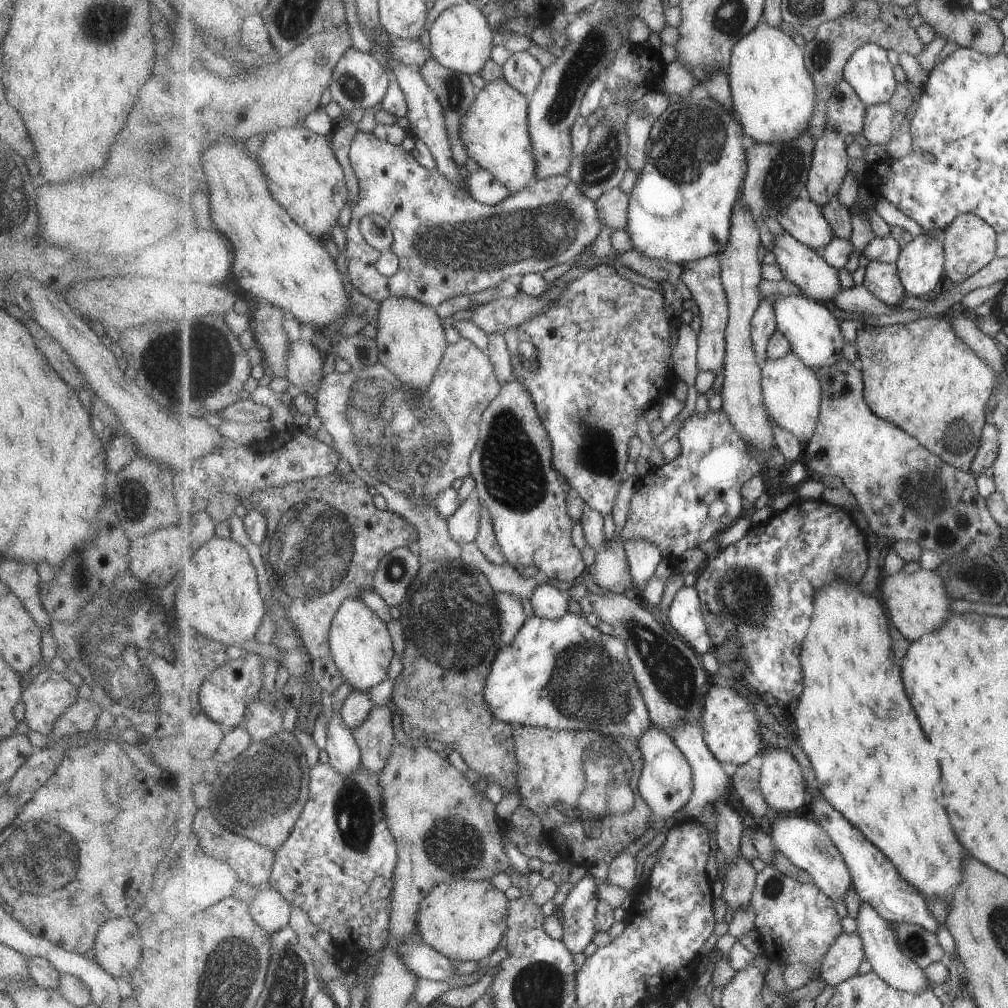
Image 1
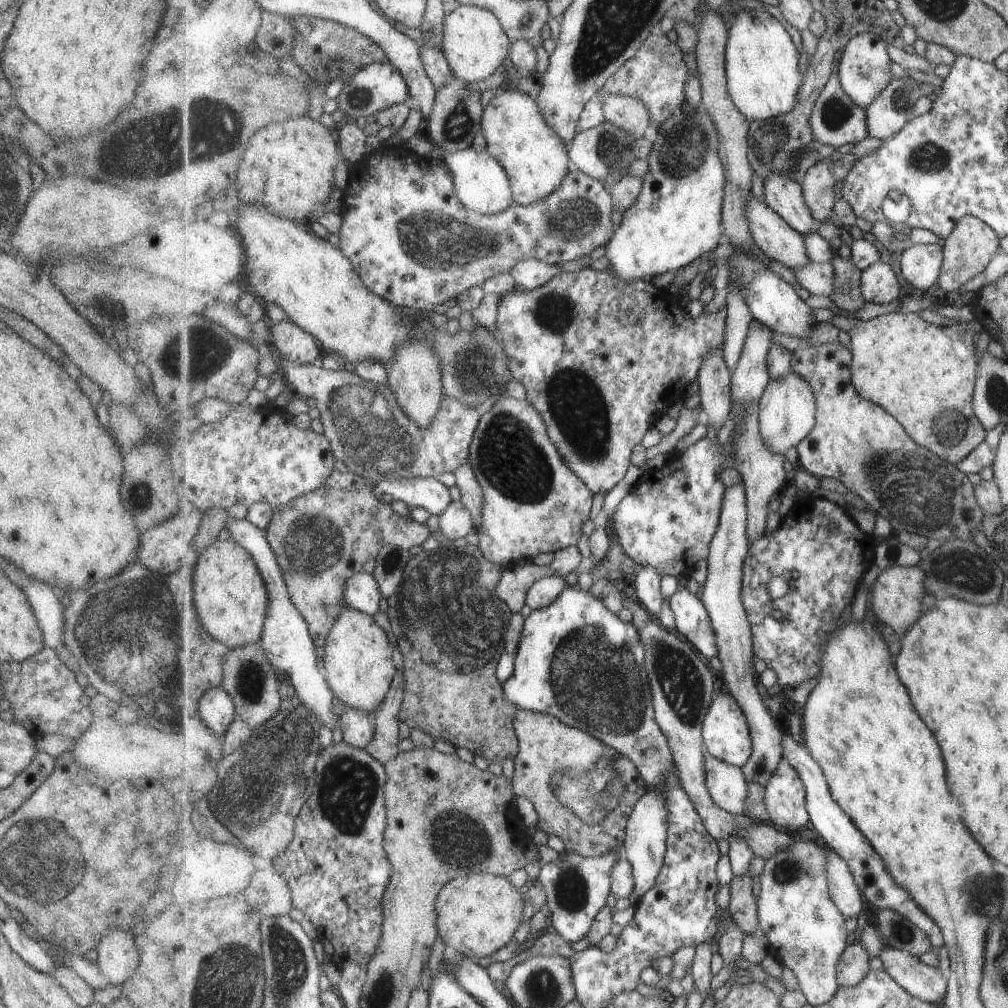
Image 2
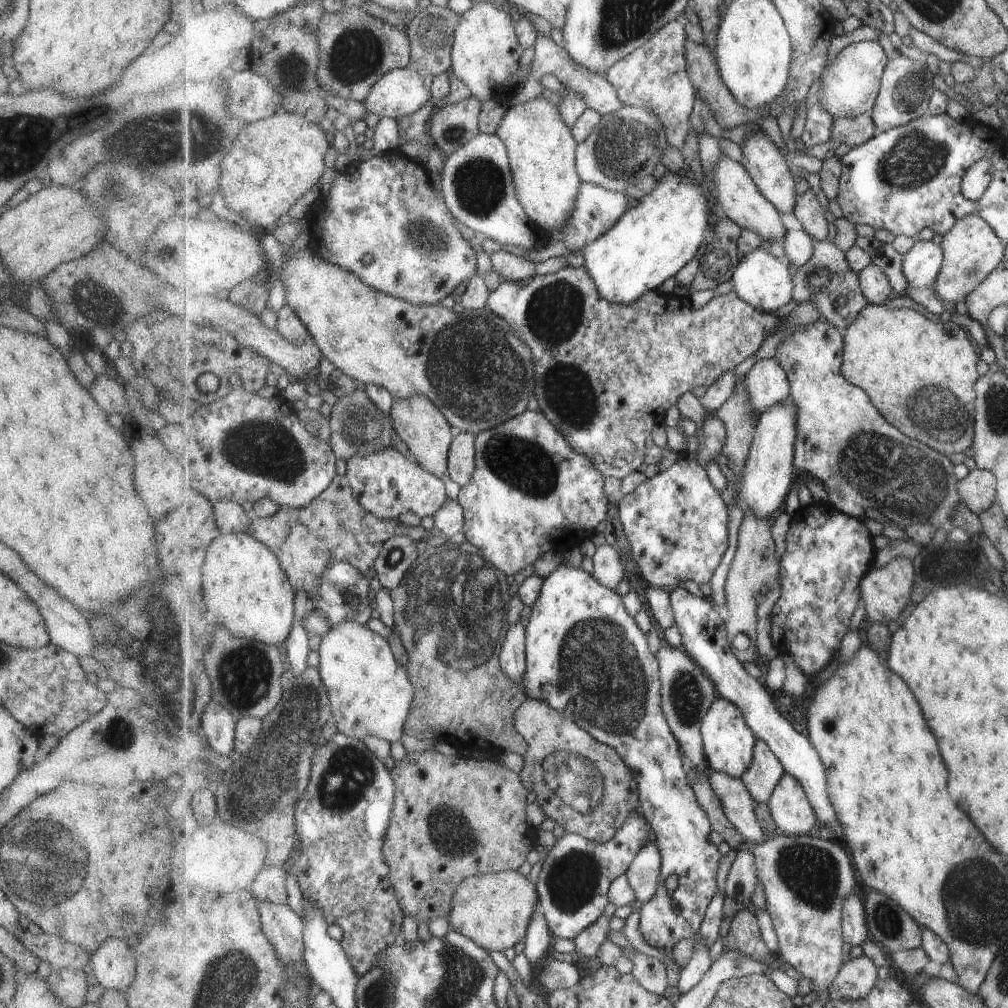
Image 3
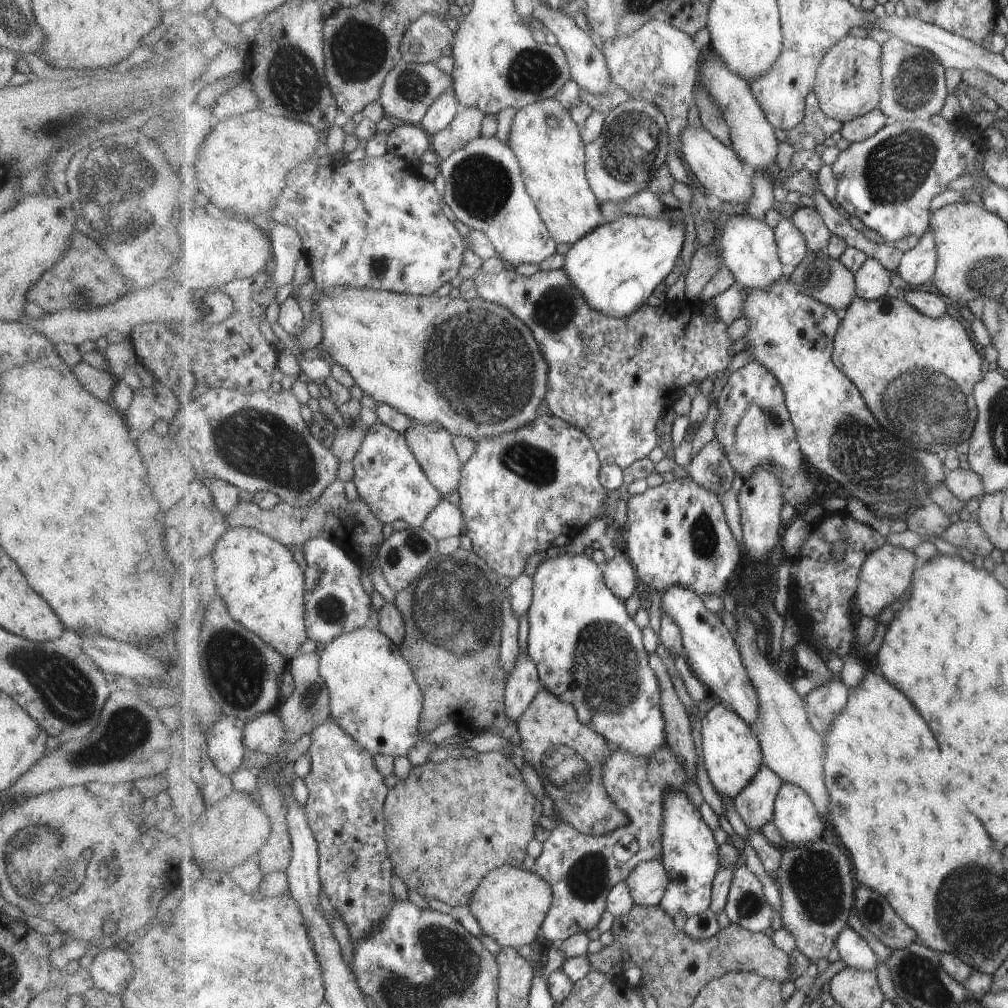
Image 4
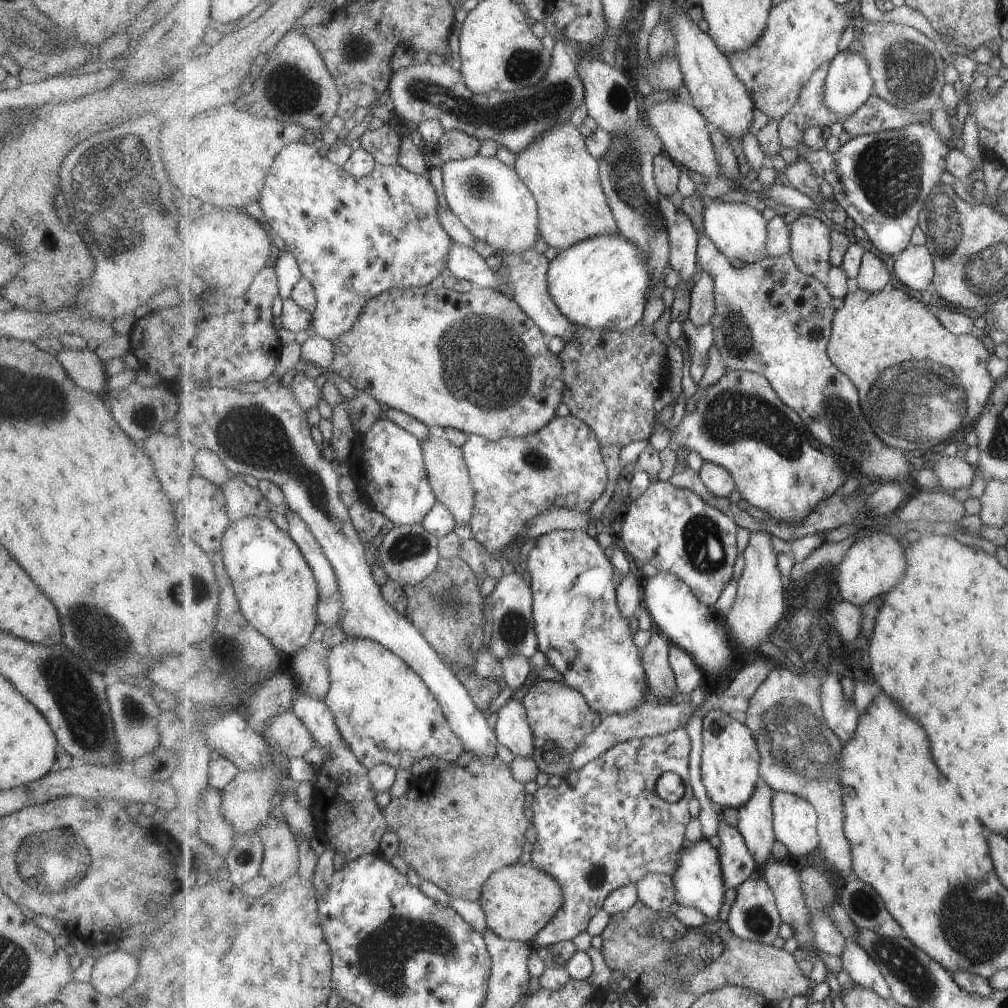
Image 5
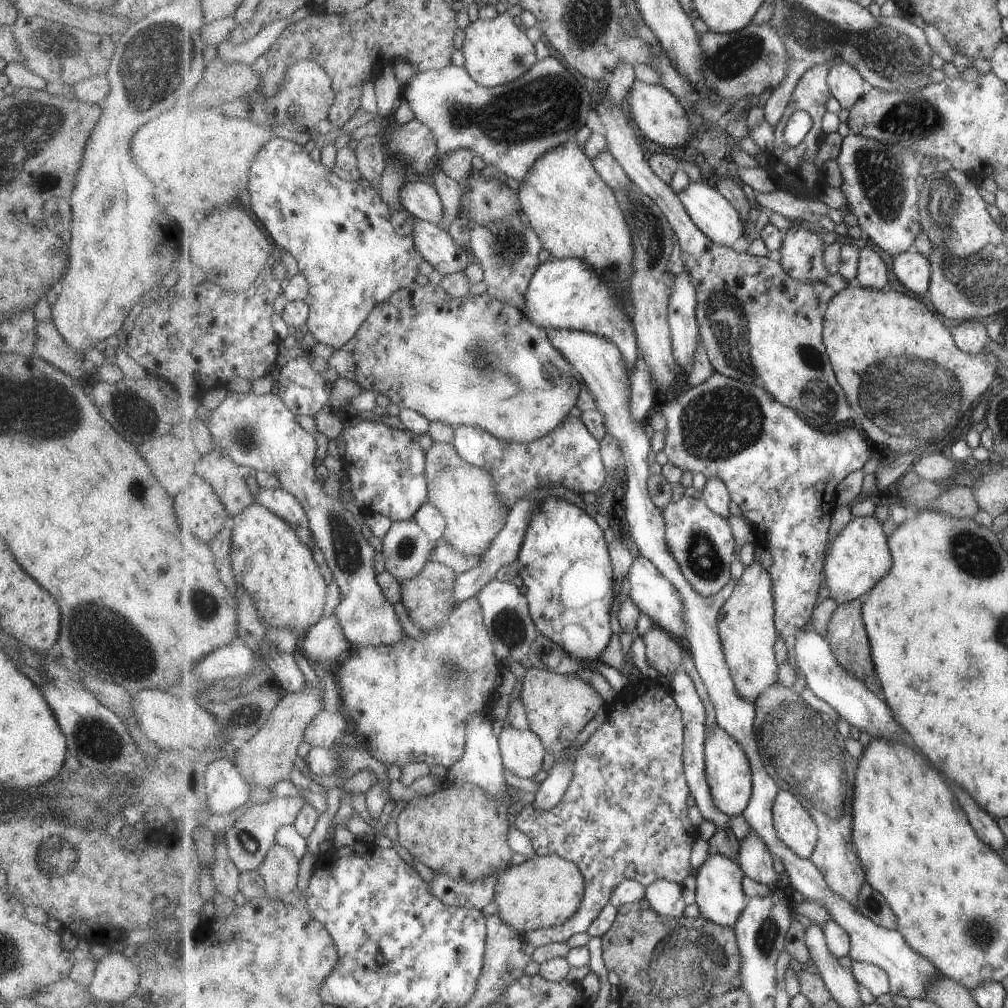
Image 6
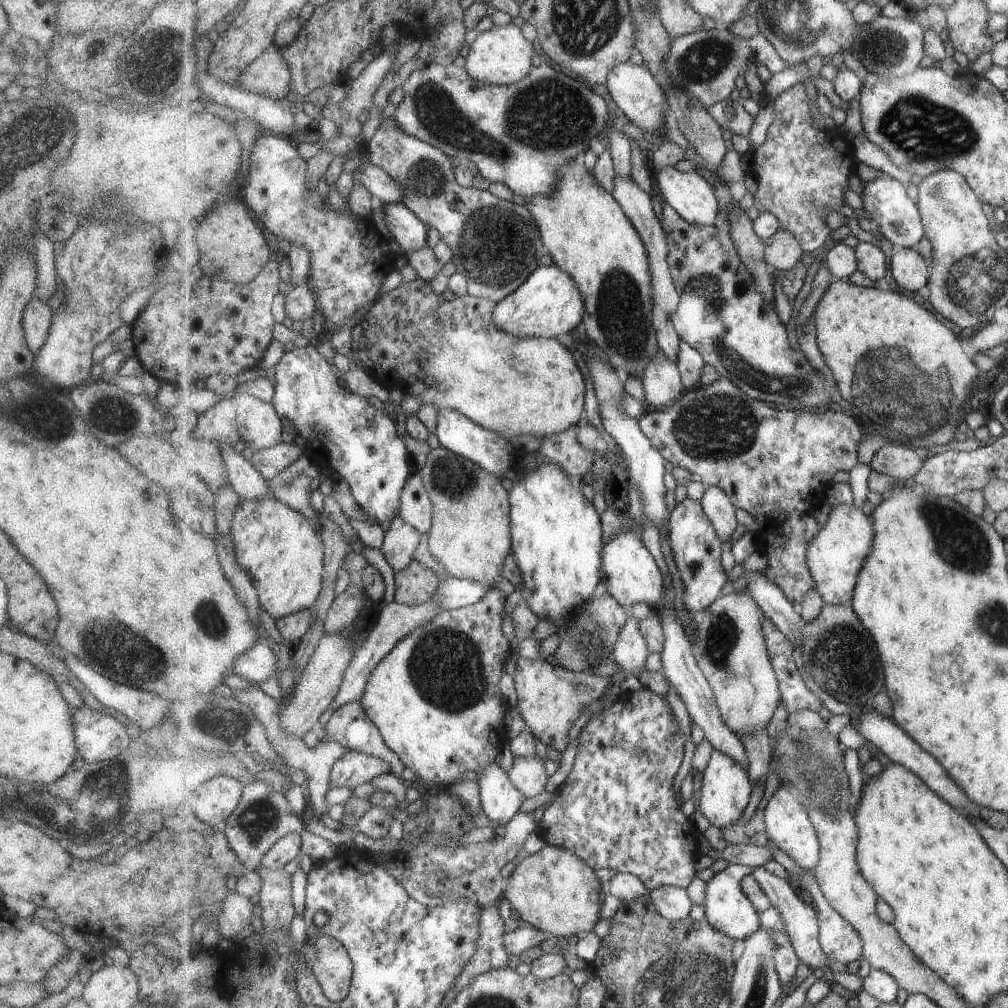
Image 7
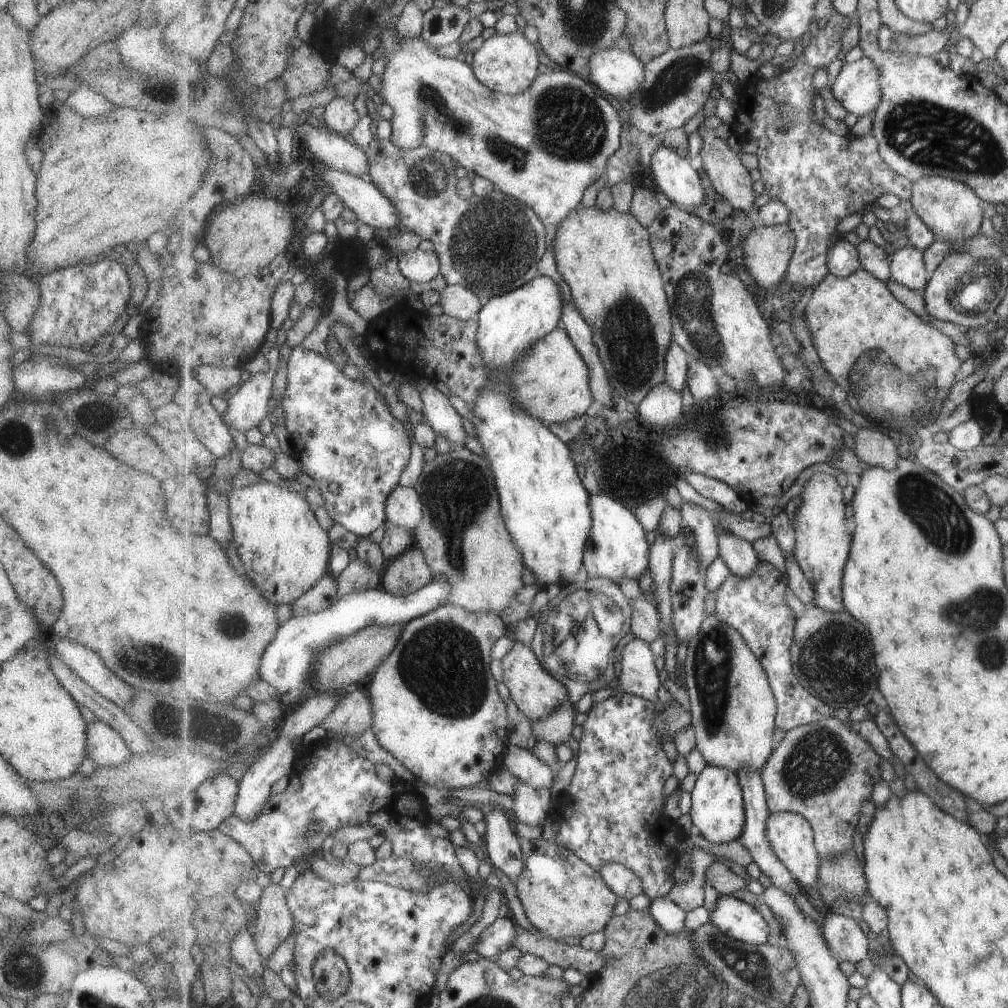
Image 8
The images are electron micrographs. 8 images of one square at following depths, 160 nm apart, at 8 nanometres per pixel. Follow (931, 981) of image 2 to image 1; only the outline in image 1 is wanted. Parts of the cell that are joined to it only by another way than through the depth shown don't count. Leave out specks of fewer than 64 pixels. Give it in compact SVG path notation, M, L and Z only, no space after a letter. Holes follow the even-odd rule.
M862 902L859 906L855 921L857 923L855 932L863 938L866 960L871 964L873 971L877 972L885 982L895 989L911 992L911 994L925 992L933 986L931 980L927 978L927 972L899 948L894 924L882 918L869 902Z

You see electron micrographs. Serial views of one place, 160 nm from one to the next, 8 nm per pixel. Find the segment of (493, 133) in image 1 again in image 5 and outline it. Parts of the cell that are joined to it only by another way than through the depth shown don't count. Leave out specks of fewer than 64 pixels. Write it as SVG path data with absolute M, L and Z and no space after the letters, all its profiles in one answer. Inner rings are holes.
M571 121L544 132L515 156L515 167L533 192L540 212L540 229L548 246L565 250L597 235L620 233L601 184L600 160L589 152L587 138Z

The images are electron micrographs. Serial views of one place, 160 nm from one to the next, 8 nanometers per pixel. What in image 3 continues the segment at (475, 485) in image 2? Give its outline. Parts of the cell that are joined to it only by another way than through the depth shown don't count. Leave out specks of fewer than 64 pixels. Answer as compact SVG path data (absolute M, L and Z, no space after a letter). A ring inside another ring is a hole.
M458 432L453 439L448 458L448 478L459 486L467 486L476 469L476 435Z

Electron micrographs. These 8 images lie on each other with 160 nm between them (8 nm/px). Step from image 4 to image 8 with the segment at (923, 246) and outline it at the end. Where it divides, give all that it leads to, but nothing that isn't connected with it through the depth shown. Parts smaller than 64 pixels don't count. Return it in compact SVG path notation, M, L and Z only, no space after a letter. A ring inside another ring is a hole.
M903 246L892 258L892 279L898 284L922 293L930 281L931 273L925 264L924 251Z

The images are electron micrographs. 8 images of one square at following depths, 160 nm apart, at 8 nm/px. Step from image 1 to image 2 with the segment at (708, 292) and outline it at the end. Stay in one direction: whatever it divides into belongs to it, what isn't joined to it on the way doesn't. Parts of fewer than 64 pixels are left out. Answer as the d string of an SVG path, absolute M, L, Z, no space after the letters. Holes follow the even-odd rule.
M721 348L717 352L709 352L697 378L704 418L717 431L730 423L732 413L732 371L723 358L723 352Z

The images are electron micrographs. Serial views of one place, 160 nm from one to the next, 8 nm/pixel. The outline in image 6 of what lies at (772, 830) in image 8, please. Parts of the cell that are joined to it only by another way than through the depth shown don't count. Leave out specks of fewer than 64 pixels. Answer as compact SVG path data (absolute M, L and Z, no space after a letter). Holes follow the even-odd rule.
M781 787L774 804L774 823L780 839L801 858L810 859L817 846L817 822L791 790Z

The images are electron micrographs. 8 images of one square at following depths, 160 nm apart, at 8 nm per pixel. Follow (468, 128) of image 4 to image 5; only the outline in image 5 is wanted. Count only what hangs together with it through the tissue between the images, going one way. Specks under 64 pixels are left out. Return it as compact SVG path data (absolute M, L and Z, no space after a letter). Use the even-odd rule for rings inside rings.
M453 129L445 131L435 147L443 162L474 157L481 148L481 141L466 132Z

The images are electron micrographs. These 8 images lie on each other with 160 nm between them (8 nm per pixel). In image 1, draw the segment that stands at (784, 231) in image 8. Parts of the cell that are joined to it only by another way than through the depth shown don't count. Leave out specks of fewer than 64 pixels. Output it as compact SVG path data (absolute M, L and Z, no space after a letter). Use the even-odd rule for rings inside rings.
M828 125L823 138L815 146L807 187L812 202L822 208L838 196L841 184L849 174L847 164L847 142L833 126Z

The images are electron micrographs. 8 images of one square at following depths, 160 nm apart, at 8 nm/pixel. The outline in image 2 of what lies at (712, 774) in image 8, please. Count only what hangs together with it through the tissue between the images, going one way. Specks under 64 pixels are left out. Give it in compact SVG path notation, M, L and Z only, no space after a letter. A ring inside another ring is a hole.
M730 693L721 694L713 700L704 723L703 737L706 752L731 766L742 768L752 758L752 732L739 702Z

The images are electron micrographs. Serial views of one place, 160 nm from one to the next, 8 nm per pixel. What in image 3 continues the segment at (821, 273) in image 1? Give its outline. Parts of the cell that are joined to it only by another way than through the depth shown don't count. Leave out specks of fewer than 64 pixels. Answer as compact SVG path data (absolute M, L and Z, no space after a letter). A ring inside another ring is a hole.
M721 152L714 170L715 195L723 215L736 222L743 230L760 234L765 241L775 240L783 244L789 231L783 224L782 212L761 192L748 169Z

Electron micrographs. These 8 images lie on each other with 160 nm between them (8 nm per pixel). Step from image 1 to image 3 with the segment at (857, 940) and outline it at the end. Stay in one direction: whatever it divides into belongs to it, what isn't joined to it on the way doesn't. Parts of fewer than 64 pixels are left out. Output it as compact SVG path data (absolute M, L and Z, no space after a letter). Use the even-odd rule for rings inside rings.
M864 954L849 959L832 986L831 1000L863 1000L877 982L877 969L877 964Z

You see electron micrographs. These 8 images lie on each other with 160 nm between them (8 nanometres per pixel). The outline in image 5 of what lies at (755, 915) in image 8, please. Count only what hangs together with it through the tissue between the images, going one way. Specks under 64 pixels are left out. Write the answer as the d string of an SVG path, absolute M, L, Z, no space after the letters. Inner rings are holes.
M707 838L685 847L680 866L673 876L676 884L676 902L681 906L695 907L702 910L711 920L716 920L725 904L727 892L720 850L715 848Z

